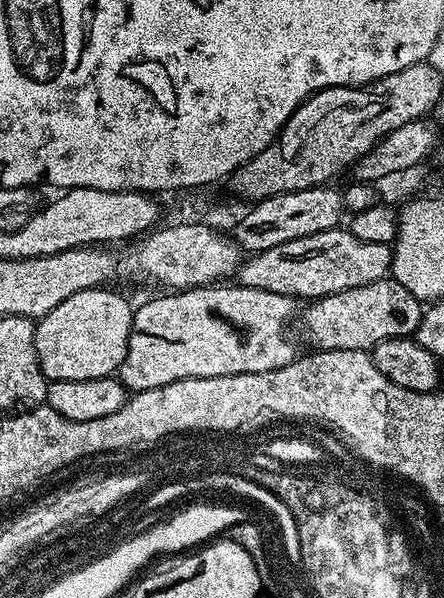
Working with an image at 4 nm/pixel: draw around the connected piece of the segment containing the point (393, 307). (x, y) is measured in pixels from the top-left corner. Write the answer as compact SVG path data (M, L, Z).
M395 277L379 279L370 285L358 285L358 289L342 289L342 293L330 293L321 299L311 300L301 317L304 335L318 351L367 351L371 352L382 341L387 339L403 339L415 336L418 325L422 321L425 308L419 299L406 289L406 285L398 285Z

